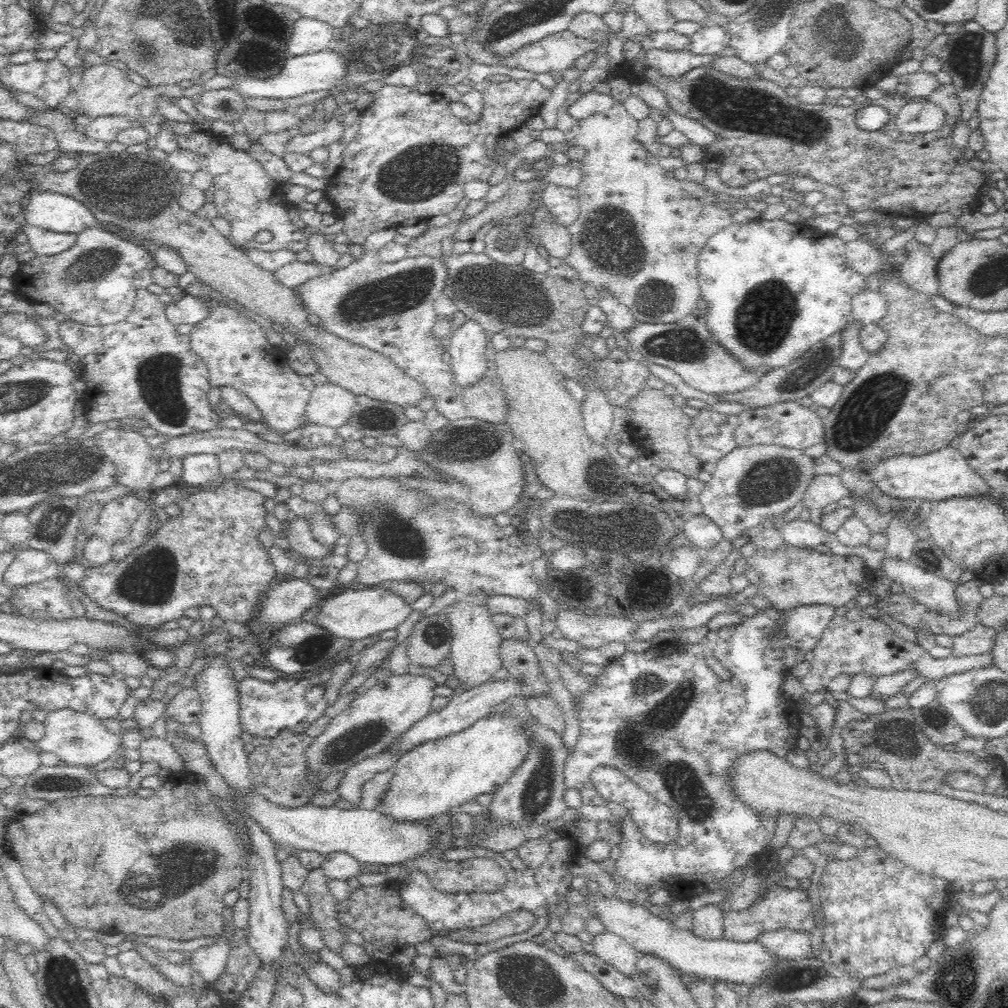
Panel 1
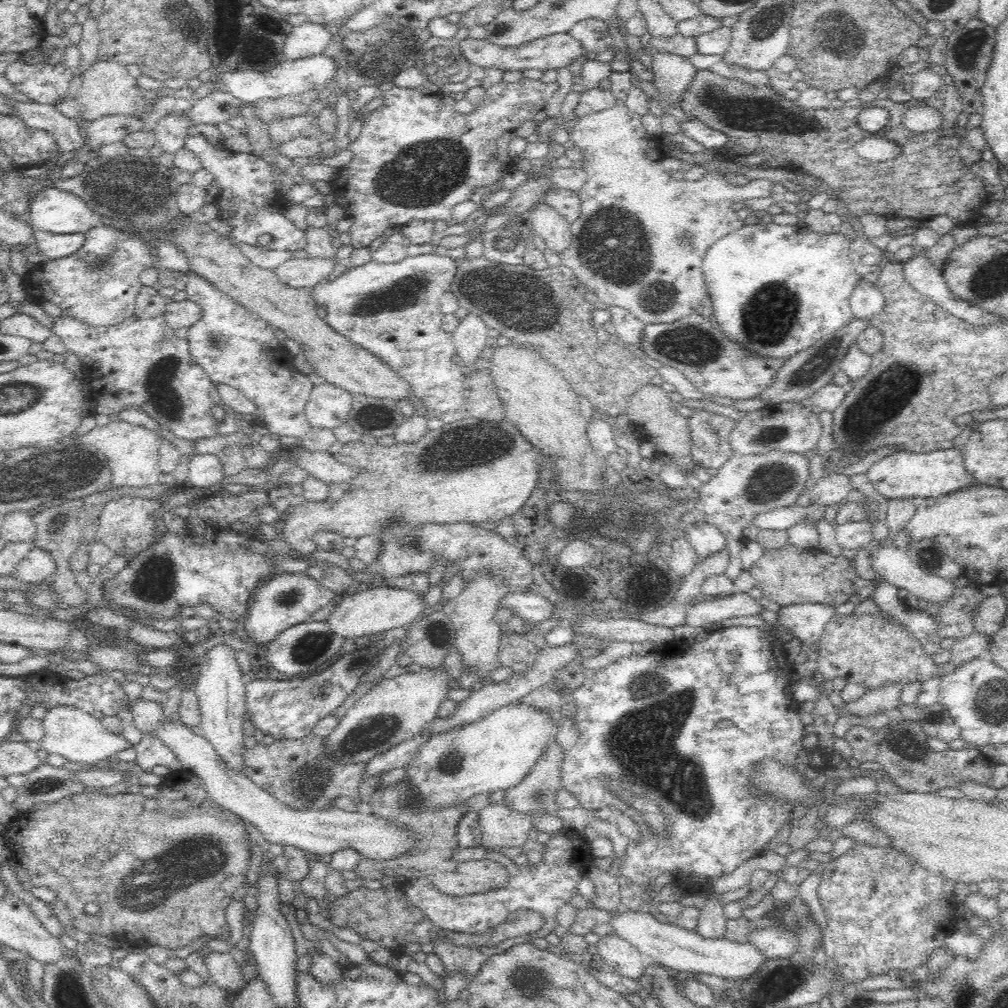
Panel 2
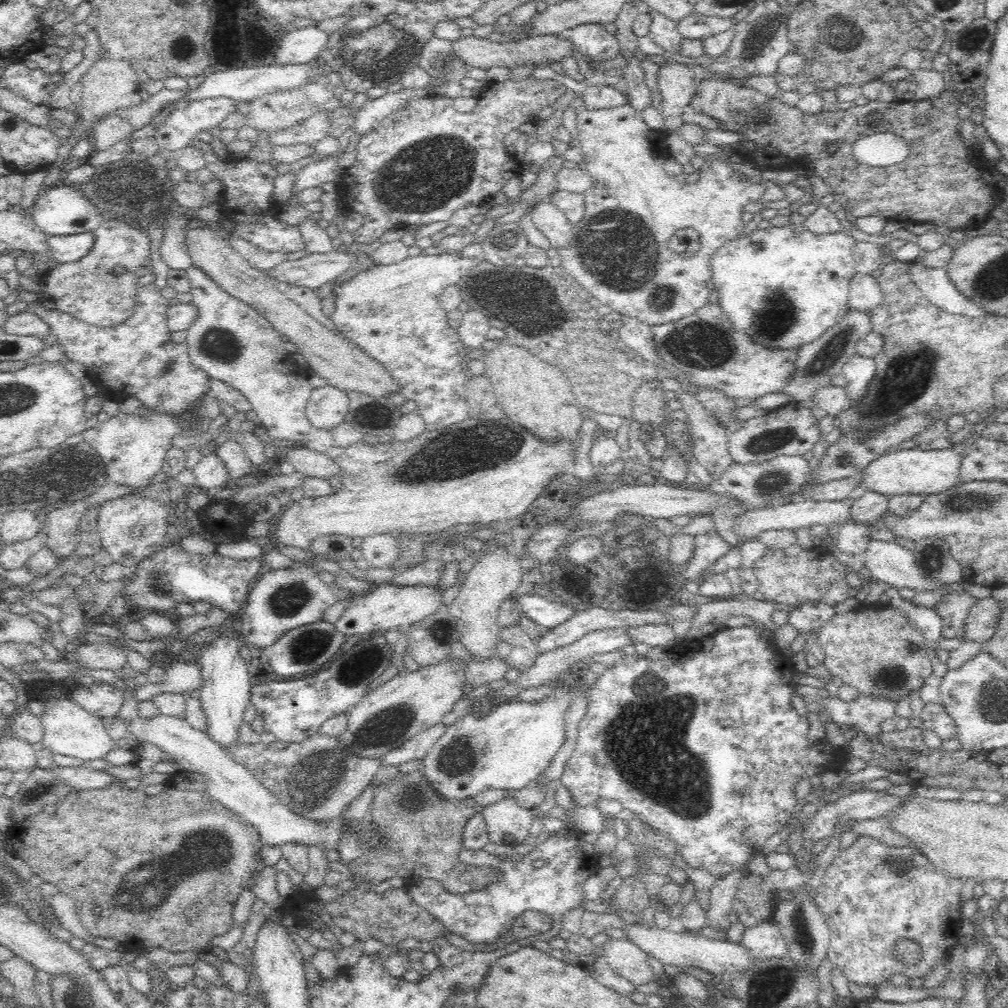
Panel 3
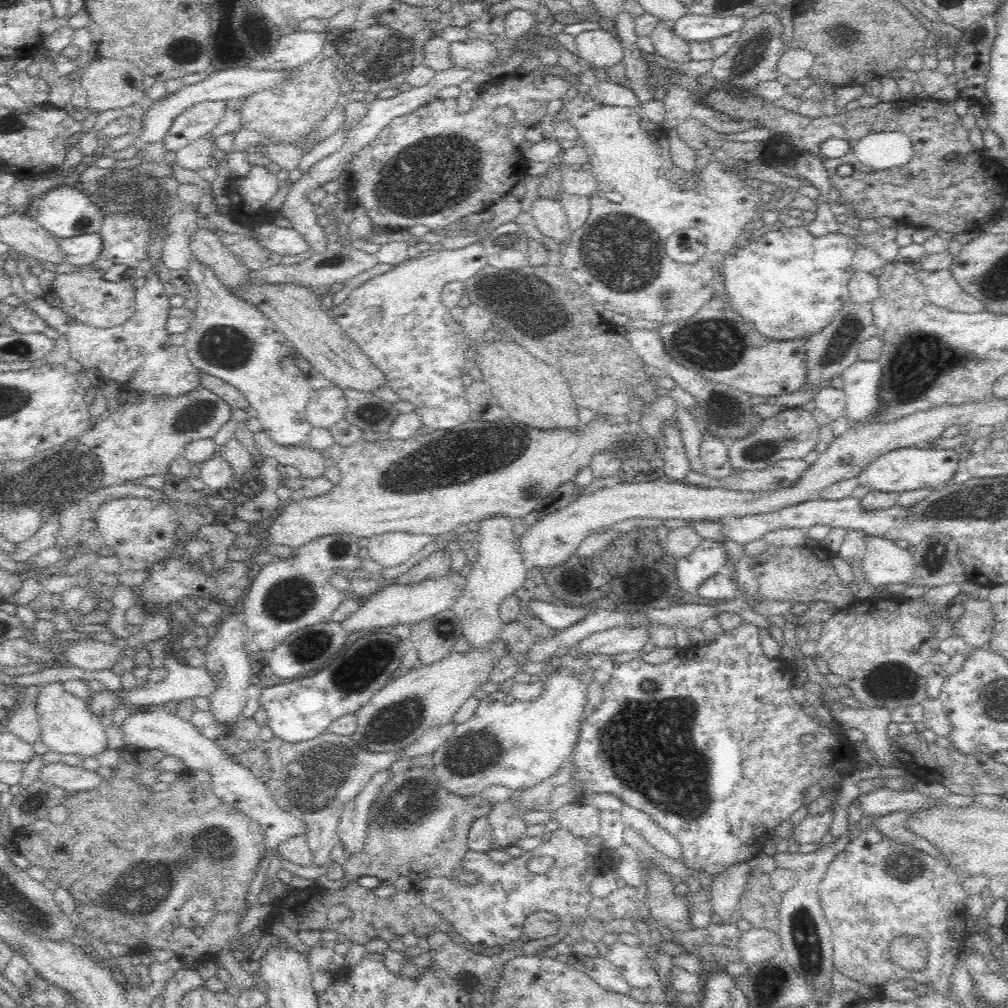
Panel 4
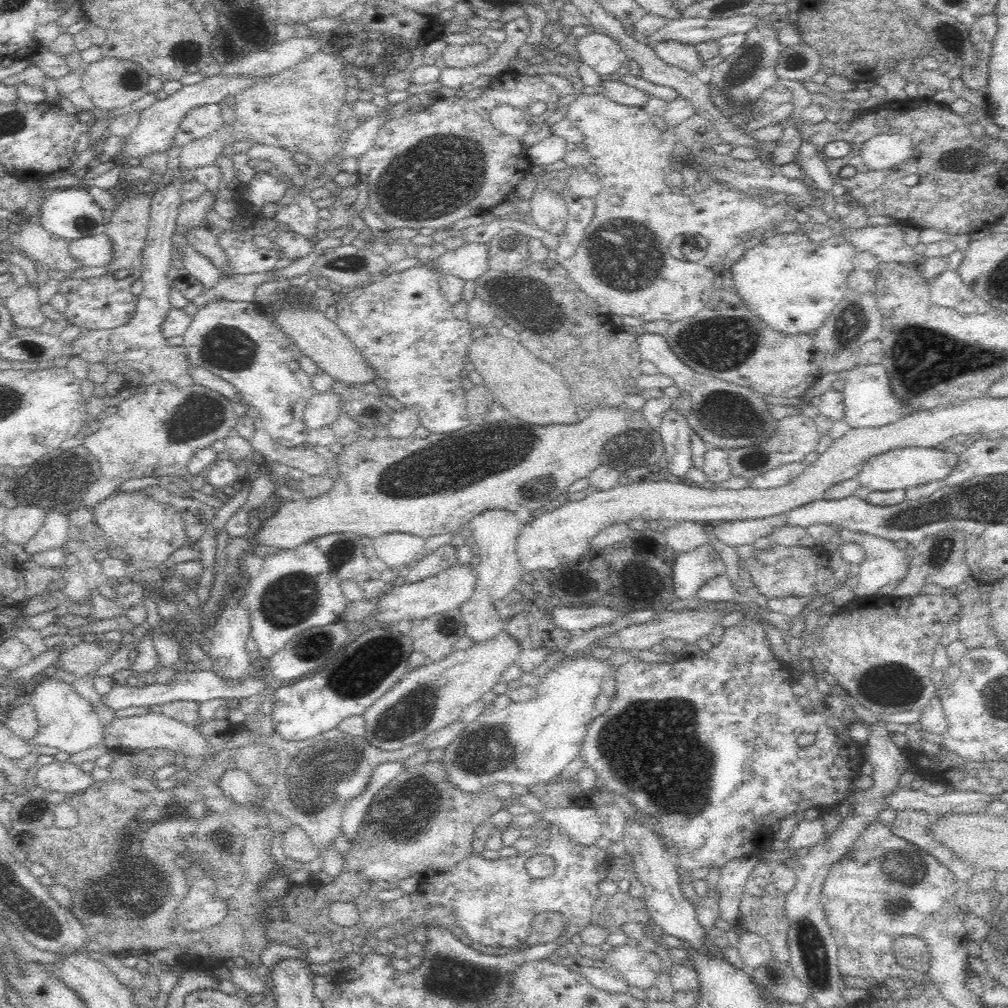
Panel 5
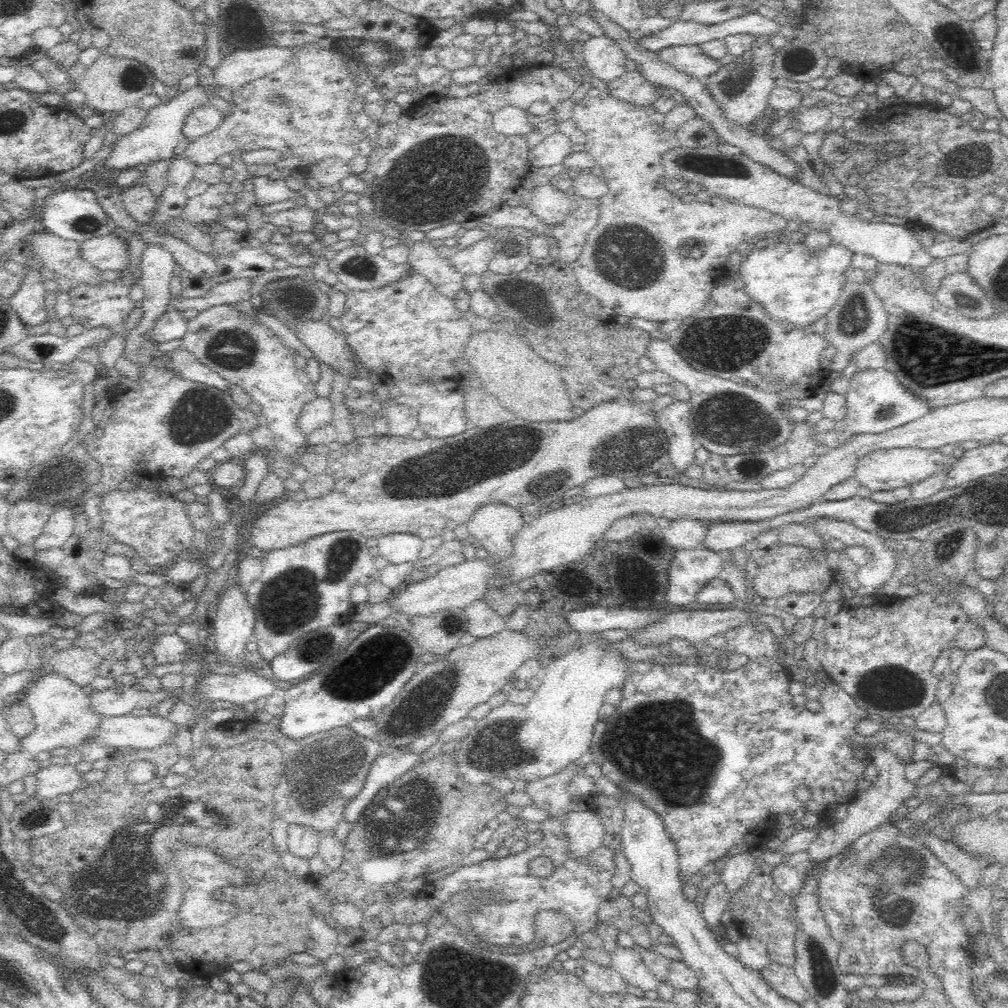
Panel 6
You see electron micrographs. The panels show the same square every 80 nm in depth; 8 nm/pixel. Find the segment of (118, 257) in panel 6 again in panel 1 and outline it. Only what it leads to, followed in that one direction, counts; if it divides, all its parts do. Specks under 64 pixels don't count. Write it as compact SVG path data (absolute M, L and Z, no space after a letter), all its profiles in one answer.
M24 223L23 232L32 251L40 256L54 256L70 250L77 241L78 234L60 234Z

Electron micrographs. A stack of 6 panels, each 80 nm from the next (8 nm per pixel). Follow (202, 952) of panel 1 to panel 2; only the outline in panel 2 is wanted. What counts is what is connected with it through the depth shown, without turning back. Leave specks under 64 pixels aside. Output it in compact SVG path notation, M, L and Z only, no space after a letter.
M214 951L205 958L205 963L211 974L212 982L220 988L237 994L246 986L248 980L245 978L242 966L234 961L232 955Z

